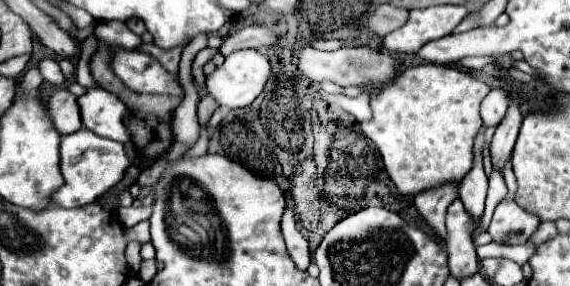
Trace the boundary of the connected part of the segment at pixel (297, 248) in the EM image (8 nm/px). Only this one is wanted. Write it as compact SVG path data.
M286 206L284 216L282 216L282 234L286 240L286 248L298 270L306 270L310 266L310 250L308 250L308 240L300 234L294 218L294 210Z

